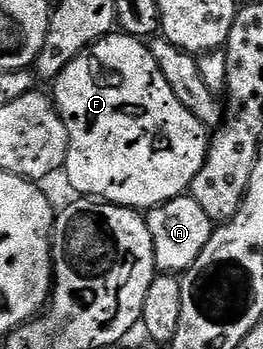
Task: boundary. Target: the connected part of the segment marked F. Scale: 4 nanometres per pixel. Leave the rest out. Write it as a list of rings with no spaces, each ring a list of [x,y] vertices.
[[[112,33],[103,39],[98,39],[80,55],[73,57],[73,61],[69,61],[69,65],[65,65],[65,69],[53,80],[53,87],[55,87],[53,102],[55,108],[59,110],[59,116],[69,137],[65,176],[67,175],[68,185],[76,191],[74,193],[76,196],[94,197],[105,203],[116,203],[118,207],[150,209],[186,196],[190,192],[193,177],[197,177],[197,173],[201,173],[201,169],[205,165],[209,131],[201,121],[197,121],[197,117],[193,117],[193,113],[189,113],[189,109],[185,109],[185,105],[181,105],[181,101],[177,101],[177,93],[173,93],[173,89],[169,89],[169,81],[165,81],[165,73],[161,73],[150,46],[142,38],[126,33]]]

